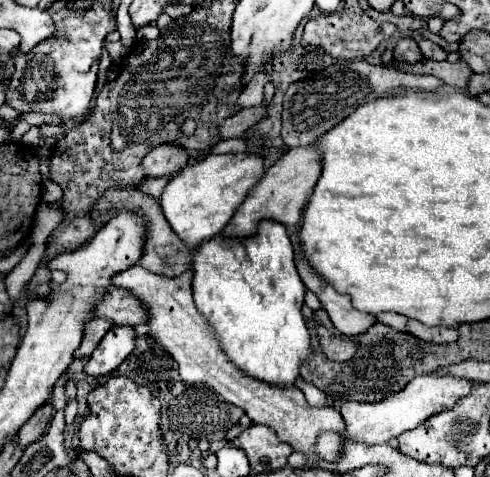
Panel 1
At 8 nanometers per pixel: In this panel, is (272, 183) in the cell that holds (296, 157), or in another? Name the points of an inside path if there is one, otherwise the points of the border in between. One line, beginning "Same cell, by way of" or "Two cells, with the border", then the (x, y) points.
Same cell, by way of (285, 171)

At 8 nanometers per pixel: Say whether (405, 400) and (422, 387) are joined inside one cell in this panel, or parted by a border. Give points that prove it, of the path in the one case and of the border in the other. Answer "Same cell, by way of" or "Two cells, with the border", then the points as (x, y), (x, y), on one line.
Same cell, by way of (417, 397)

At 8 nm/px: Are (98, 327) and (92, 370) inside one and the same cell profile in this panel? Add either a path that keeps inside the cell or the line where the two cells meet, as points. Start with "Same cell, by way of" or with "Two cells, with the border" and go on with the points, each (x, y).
Two cells, with the border (89, 357), (91, 357), (91, 354), (97, 349), (99, 342), (109, 333), (109, 330), (114, 325)

